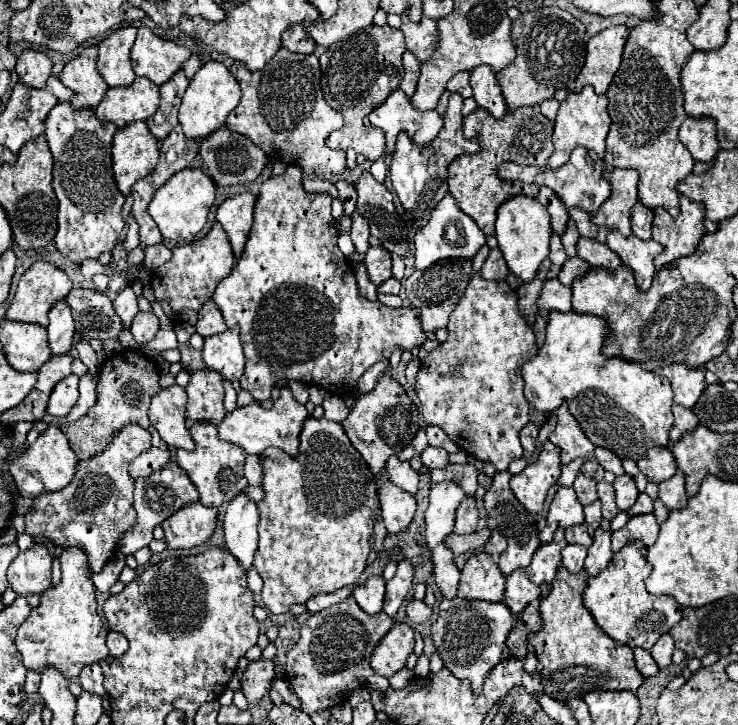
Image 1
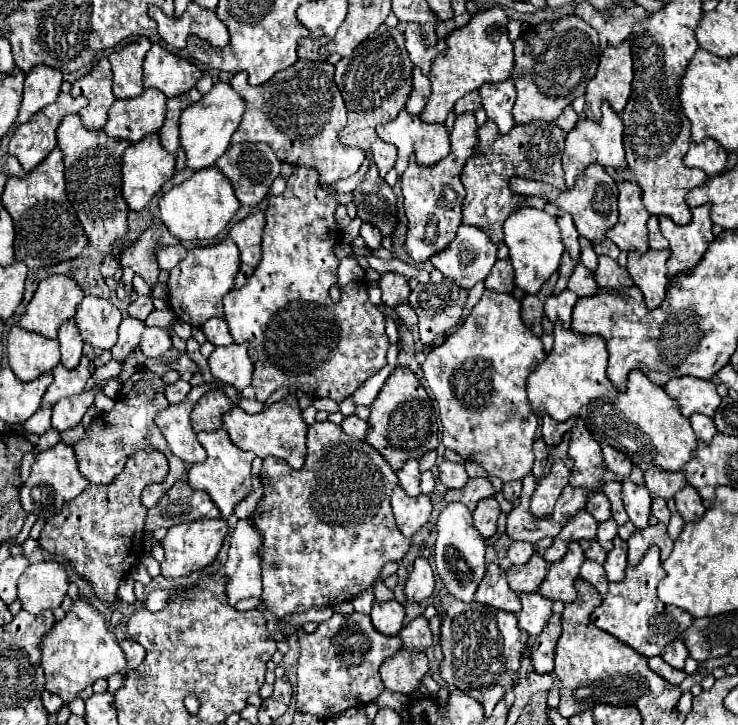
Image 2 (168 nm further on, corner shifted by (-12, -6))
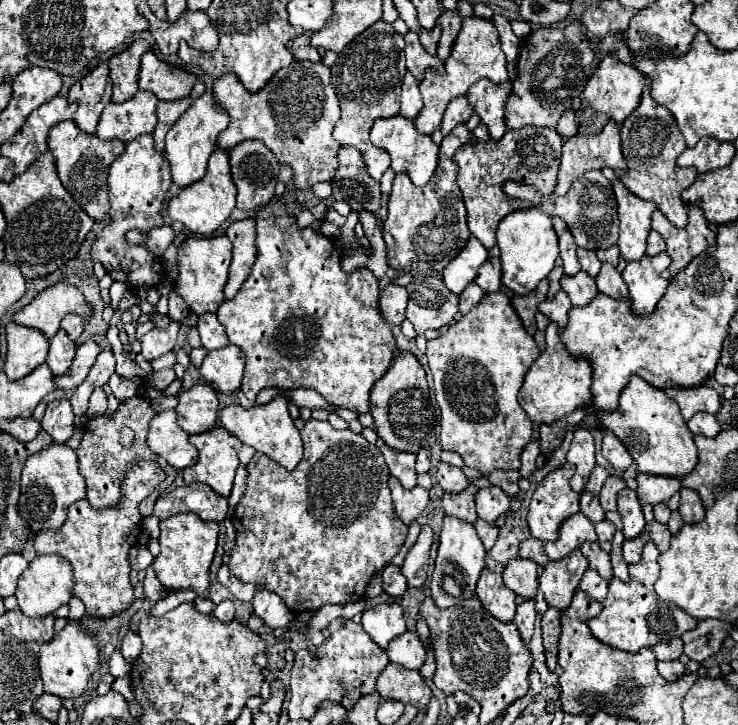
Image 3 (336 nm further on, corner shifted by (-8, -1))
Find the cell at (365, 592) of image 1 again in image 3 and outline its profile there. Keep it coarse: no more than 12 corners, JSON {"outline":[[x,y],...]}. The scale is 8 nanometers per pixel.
{"outline":[[398,603],[362,613],[362,627],[380,647],[406,631]]}

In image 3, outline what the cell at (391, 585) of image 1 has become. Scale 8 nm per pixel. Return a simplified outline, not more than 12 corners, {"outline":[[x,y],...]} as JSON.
{"outline":[[422,527],[408,551],[402,575],[422,587],[428,575],[434,531]]}

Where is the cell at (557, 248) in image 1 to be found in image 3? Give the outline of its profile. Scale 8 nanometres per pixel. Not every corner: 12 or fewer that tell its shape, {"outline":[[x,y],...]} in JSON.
{"outline":[[556,265],[550,275],[548,297],[560,291],[560,277],[564,275],[562,265]]}

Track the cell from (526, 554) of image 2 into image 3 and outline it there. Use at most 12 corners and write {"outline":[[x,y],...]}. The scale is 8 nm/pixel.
{"outline":[[534,537],[520,543],[518,557],[548,563],[544,543]]}

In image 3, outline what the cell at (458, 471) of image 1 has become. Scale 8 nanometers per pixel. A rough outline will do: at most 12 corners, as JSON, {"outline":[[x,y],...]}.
{"outline":[[470,483],[462,493],[444,493],[444,511],[476,523],[478,487]]}

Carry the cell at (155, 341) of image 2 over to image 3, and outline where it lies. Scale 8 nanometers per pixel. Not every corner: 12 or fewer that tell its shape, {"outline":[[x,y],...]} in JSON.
{"outline":[[178,325],[154,327],[140,339],[140,355],[152,361],[172,351]]}

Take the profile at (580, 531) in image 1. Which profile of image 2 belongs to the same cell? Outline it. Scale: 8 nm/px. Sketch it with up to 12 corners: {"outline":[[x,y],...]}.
{"outline":[[582,540],[588,560],[604,564],[606,552],[596,540]]}

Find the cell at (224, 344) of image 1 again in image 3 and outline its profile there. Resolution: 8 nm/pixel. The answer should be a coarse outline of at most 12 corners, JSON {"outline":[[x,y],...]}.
{"outline":[[236,345],[210,351],[200,375],[222,393],[240,387],[244,353]]}

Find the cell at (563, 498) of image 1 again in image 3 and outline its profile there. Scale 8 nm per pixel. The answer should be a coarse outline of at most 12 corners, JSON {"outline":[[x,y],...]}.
{"outline":[[576,513],[544,543],[550,559],[562,559],[584,541],[596,541],[594,523]]}

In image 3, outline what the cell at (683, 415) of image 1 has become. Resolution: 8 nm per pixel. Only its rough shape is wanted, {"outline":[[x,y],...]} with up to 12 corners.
{"outline":[[696,413],[688,421],[694,435],[714,437],[722,431],[716,417]]}

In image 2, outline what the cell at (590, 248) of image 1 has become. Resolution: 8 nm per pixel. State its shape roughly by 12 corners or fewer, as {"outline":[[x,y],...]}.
{"outline":[[608,256],[598,258],[600,290],[634,286],[628,270]]}

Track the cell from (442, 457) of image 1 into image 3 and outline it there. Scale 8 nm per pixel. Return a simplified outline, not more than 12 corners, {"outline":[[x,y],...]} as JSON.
{"outline":[[438,463],[436,479],[448,493],[460,493],[468,479],[460,467]]}

